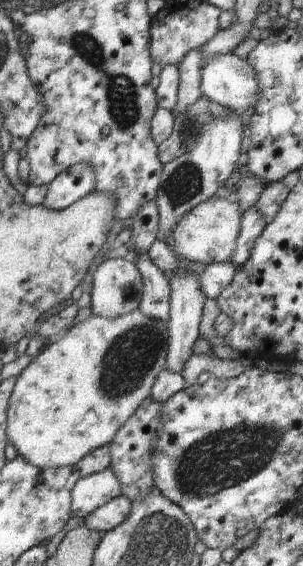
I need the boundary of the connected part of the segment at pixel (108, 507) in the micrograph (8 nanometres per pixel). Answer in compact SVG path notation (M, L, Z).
M123 496L114 498L86 516L85 526L94 531L109 532L126 521L131 505L132 502L128 498Z

